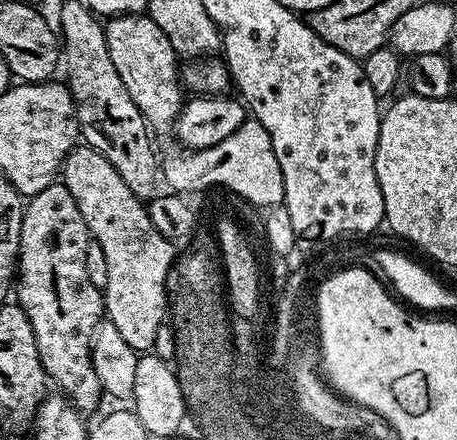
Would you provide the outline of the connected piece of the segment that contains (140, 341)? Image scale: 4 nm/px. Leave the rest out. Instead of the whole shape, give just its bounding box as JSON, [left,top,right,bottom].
[62,144,178,352]

